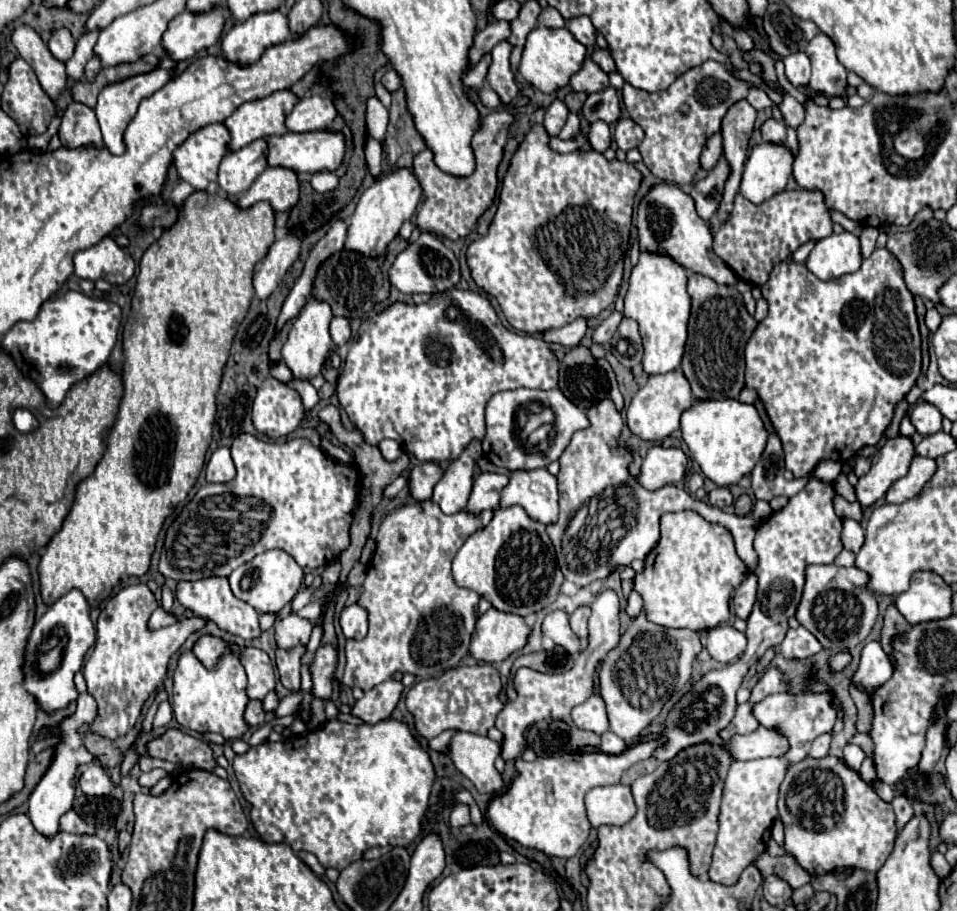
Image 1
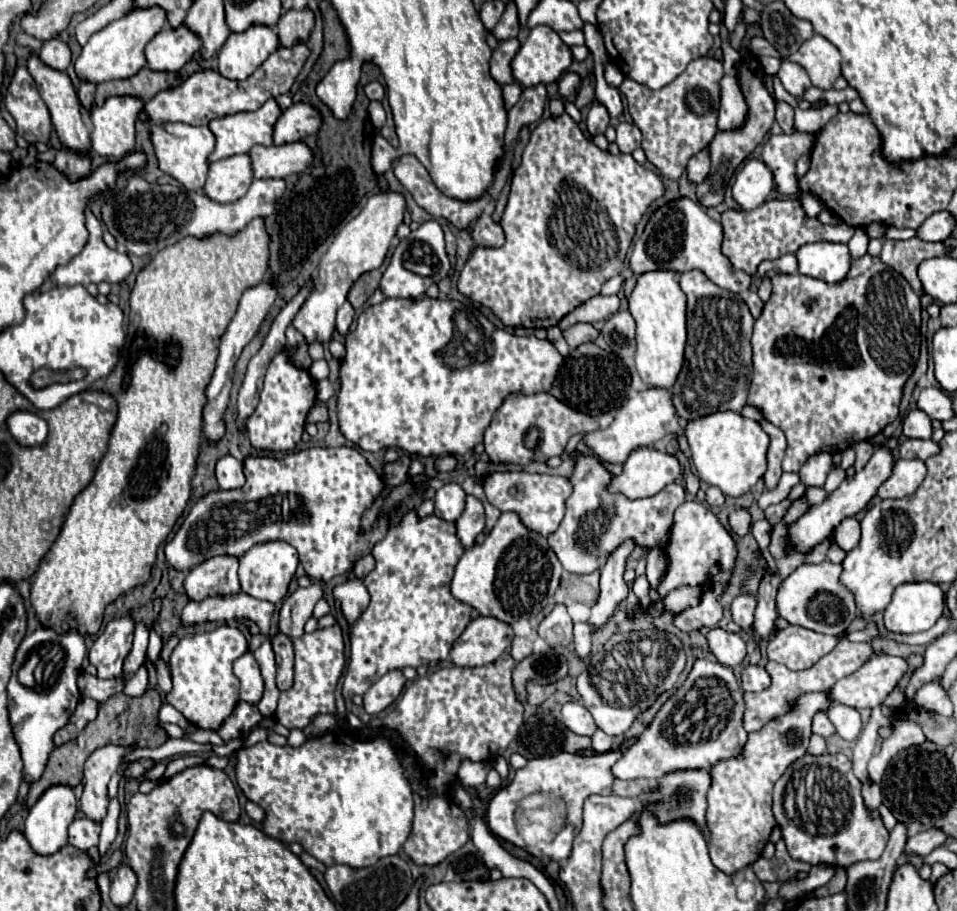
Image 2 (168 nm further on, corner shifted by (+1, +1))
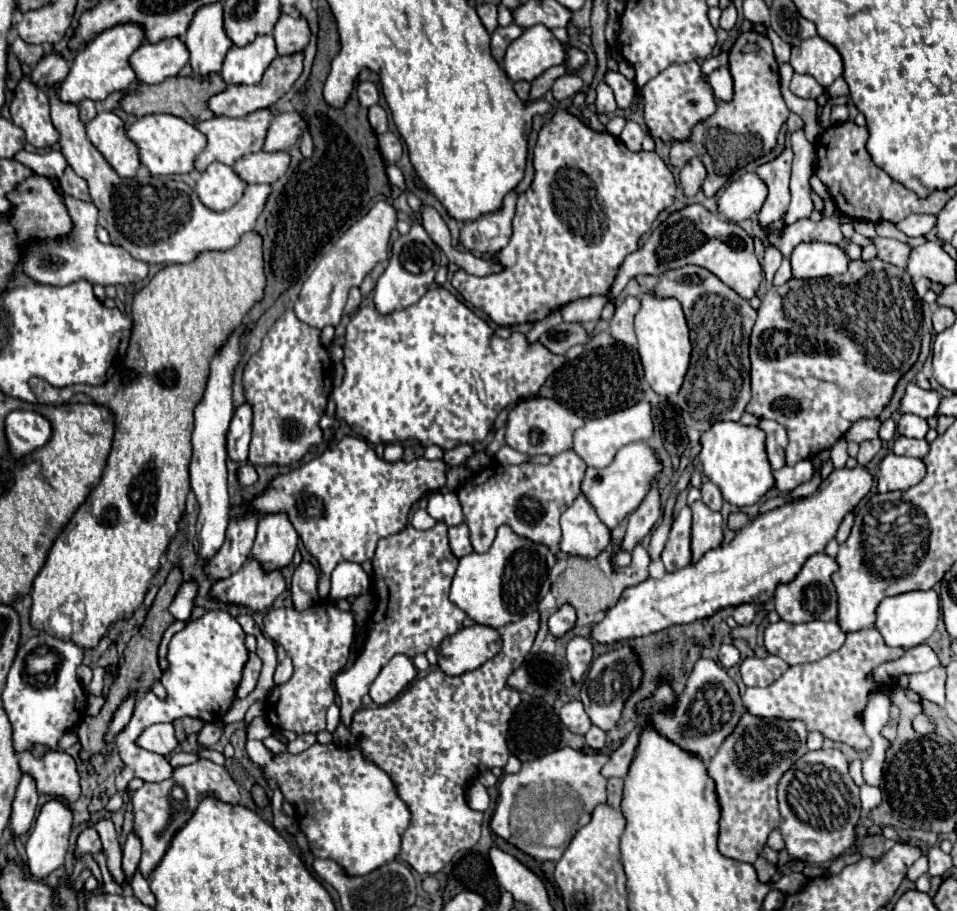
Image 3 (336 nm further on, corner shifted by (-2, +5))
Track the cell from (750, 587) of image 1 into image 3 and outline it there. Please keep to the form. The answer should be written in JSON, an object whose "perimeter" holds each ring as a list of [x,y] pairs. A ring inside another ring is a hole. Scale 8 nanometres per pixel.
{"perimeter":[[[739,604],[733,612],[733,618],[739,626],[749,626],[753,622],[753,618],[757,616],[757,608],[755,604]]]}

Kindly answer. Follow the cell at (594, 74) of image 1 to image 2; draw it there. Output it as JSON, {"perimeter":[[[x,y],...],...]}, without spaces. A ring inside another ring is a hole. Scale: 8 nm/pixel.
{"perimeter":[[[566,72],[566,74],[558,80],[558,94],[560,94],[562,98],[568,98],[568,96],[576,94],[578,86],[580,86],[580,76],[578,76],[576,72]]]}

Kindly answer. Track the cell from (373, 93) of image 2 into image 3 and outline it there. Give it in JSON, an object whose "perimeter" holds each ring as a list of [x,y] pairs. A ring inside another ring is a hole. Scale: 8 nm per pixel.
{"perimeter":[[[359,82],[359,86],[357,86],[357,96],[359,96],[361,106],[369,108],[369,106],[377,104],[377,100],[379,100],[379,90],[377,90],[377,86],[375,86],[373,82]]]}

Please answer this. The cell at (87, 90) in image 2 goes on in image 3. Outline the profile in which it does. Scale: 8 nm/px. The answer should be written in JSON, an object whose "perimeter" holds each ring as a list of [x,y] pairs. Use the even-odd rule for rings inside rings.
{"perimeter":[[[81,100],[79,102],[79,112],[81,112],[81,120],[85,124],[89,124],[97,114],[97,104],[93,100]]]}

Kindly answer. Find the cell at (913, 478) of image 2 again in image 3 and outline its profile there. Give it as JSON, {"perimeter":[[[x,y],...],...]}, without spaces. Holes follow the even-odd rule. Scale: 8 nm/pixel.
{"perimeter":[[[887,454],[879,466],[877,488],[879,488],[879,492],[907,490],[907,488],[919,484],[923,480],[925,472],[927,472],[927,468],[921,458]]]}

